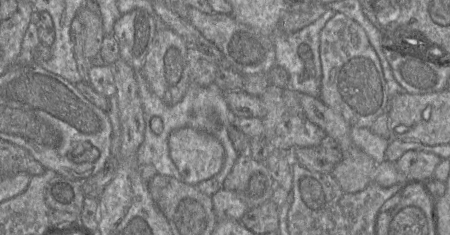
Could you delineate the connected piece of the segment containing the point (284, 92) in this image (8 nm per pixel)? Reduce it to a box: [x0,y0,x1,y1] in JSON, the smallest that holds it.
[260,84,327,152]

